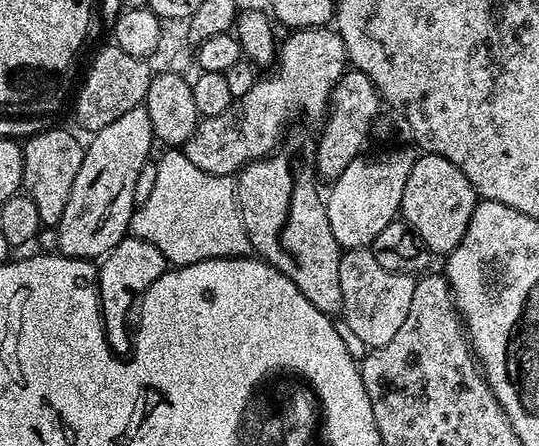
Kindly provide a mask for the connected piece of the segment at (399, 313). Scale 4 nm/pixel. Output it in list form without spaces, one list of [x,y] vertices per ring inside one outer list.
[[[347,248],[340,259],[340,295],[342,296],[340,317],[341,320],[346,320],[346,325],[350,328],[349,336],[351,338],[354,336],[360,344],[370,349],[378,349],[384,343],[388,343],[388,339],[392,339],[392,335],[400,331],[400,326],[408,315],[414,282],[415,278],[409,273],[397,273],[380,267],[369,248]]]

